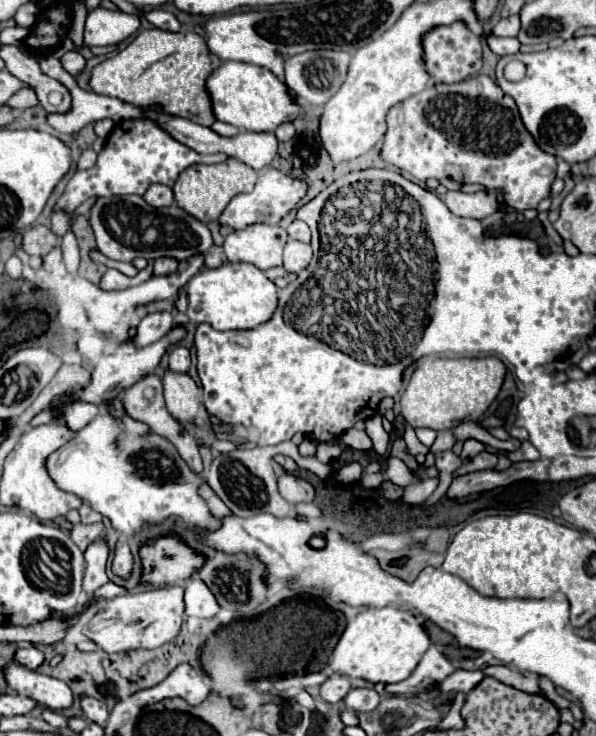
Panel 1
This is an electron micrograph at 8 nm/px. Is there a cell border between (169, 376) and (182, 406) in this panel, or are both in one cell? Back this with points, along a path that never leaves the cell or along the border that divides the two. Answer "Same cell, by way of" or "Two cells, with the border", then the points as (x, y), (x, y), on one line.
Same cell, by way of (179, 392)

